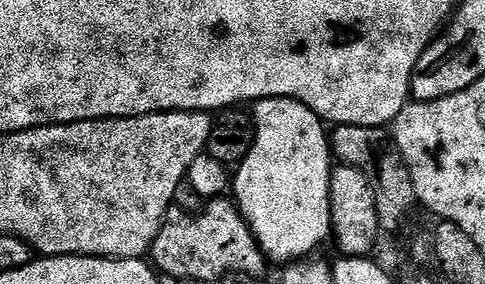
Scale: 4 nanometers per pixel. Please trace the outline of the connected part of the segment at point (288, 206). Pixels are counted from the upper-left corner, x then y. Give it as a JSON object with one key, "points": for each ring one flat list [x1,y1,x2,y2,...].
{"points":[[266,97,263,101,254,102,253,120,255,122,255,142,249,151,247,158,239,162,233,173,233,200,239,206,239,214,247,220,247,226,253,231,257,243,263,248,268,262,283,261,282,263,294,263,300,259,312,256,314,249,319,249,323,244,328,244,331,237,331,204,329,203,329,183,333,168,333,154,329,140,329,129,323,118,317,116,312,109,305,107,305,103,295,101,291,97]]}

